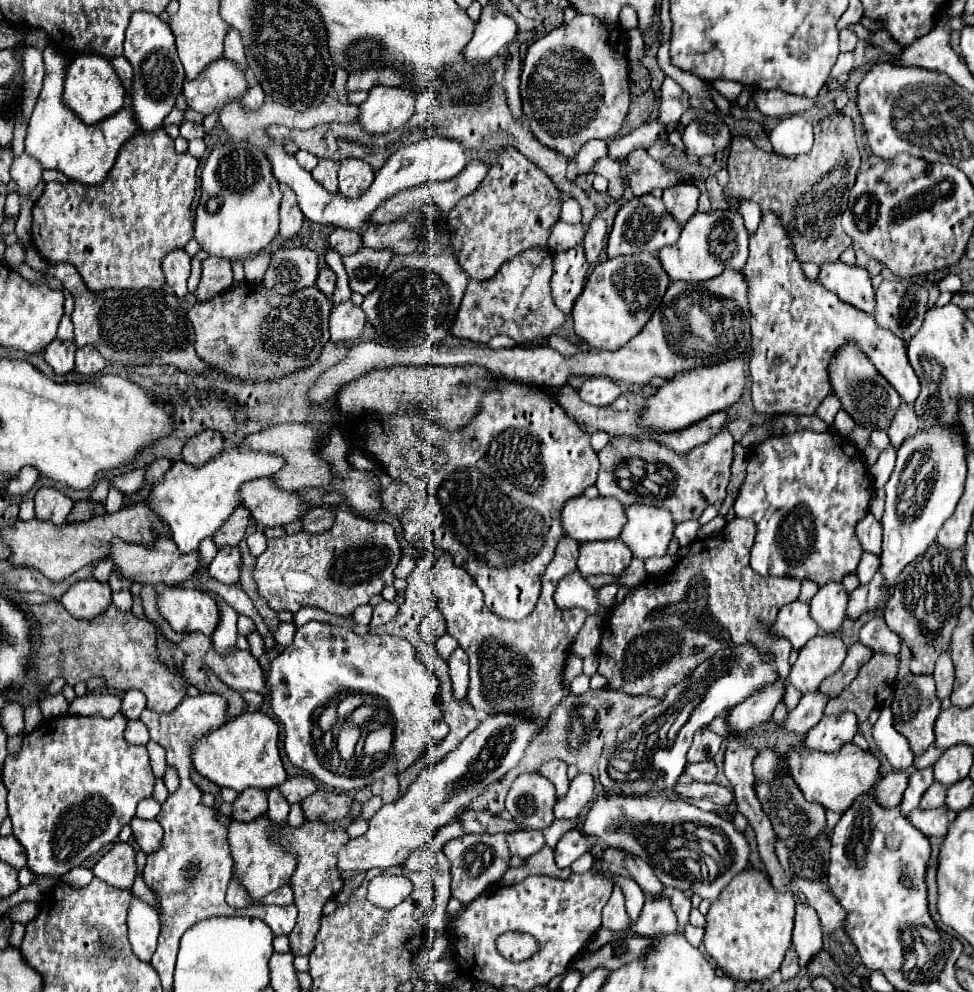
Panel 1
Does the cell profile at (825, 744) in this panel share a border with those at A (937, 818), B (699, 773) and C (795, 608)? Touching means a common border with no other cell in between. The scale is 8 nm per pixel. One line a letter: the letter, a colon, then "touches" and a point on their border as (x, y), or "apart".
A: apart
B: apart
C: apart

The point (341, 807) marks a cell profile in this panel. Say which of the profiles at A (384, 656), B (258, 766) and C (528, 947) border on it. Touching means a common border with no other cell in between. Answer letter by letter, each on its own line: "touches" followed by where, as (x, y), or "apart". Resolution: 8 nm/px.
A: touches (333, 789)
B: apart
C: apart

